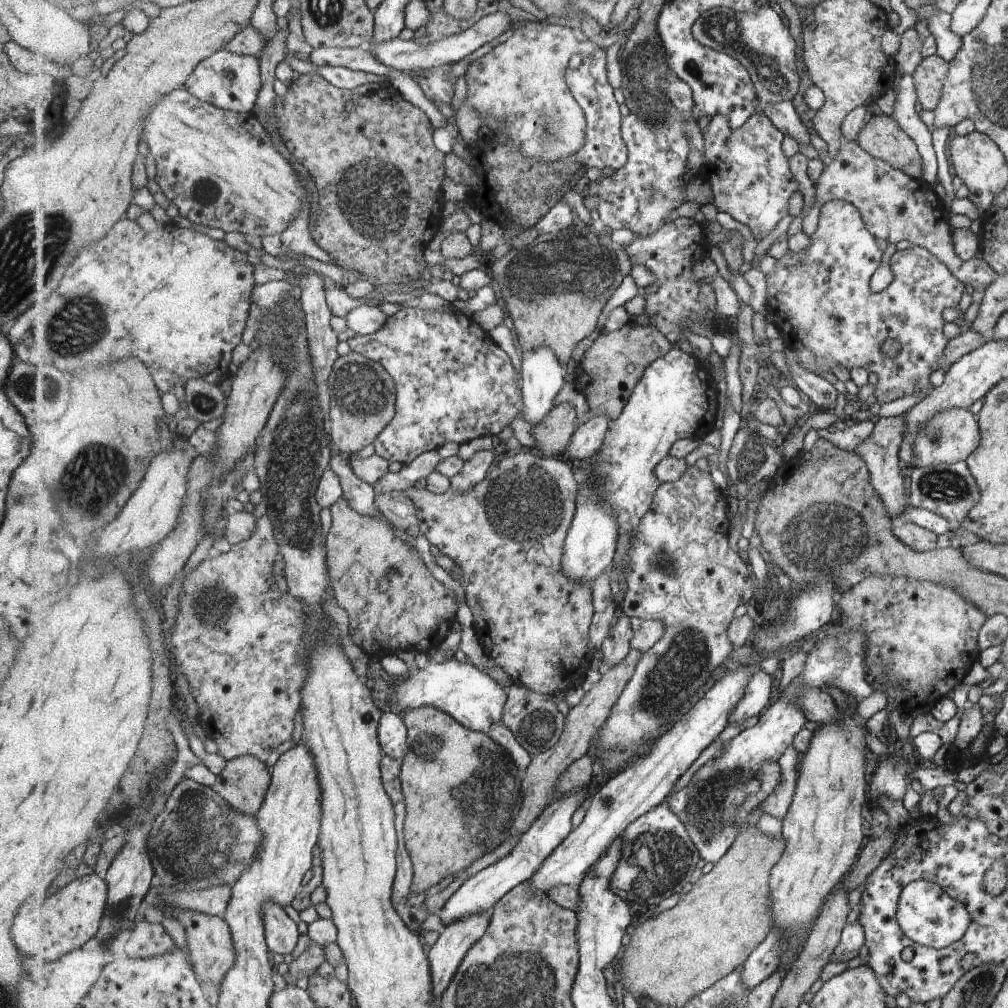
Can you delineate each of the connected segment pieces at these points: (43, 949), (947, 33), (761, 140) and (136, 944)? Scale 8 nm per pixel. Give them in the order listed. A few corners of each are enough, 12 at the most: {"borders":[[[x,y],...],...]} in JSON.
{"borders":[[[67,878],[51,898],[27,900],[11,940],[59,960],[95,939],[109,884]],[[937,11],[927,28],[936,39],[936,55],[949,62],[962,37],[950,14]],[[764,112],[703,134],[713,204],[757,242],[799,182]],[[142,919],[125,944],[132,959],[158,957],[175,948],[161,924]]]}

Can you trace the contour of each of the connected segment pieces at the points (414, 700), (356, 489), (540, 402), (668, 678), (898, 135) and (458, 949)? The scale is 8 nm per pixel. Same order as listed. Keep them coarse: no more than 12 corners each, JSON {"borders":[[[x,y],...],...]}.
{"borders":[[[469,660],[428,661],[400,678],[389,705],[435,705],[486,735],[509,690]],[[333,454],[344,496],[360,513],[385,518],[371,483],[361,480],[351,462]],[[549,347],[524,350],[521,374],[532,433],[556,406],[565,366]],[[689,465],[636,528],[622,614],[659,620],[593,752],[625,769],[712,688],[757,583]],[[870,117],[857,141],[871,156],[921,178],[917,145],[893,117]],[[491,913],[446,926],[428,954],[436,999],[487,934]]]}

